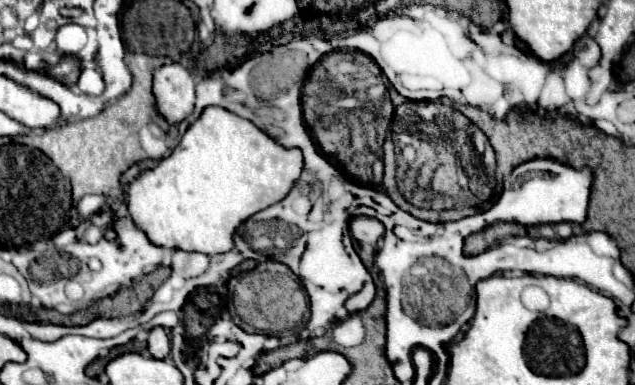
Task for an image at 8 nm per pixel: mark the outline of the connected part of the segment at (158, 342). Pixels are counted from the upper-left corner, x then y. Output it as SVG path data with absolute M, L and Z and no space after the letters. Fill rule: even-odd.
M153 327L149 331L147 343L149 343L149 351L151 351L151 355L155 359L169 357L169 353L171 353L171 341L169 341L169 335L167 335L167 331L163 327Z

